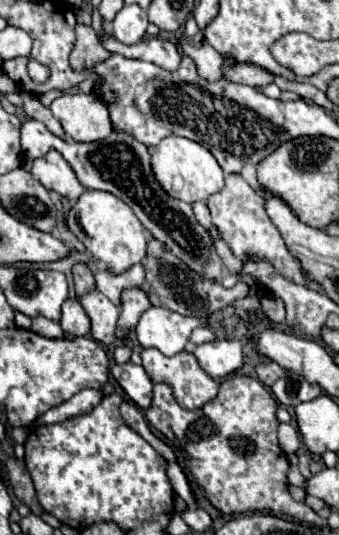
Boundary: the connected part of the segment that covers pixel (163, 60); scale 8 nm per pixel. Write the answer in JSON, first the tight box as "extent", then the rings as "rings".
{"extent":[102,34,182,70],"rings":[[[104,34],[102,38],[102,46],[108,48],[110,52],[116,52],[124,58],[134,58],[134,60],[146,60],[152,62],[164,70],[176,70],[182,62],[182,54],[178,52],[176,44],[172,44],[170,40],[160,40],[160,38],[146,38],[138,44],[120,44],[118,40],[114,40],[112,36]]]}

